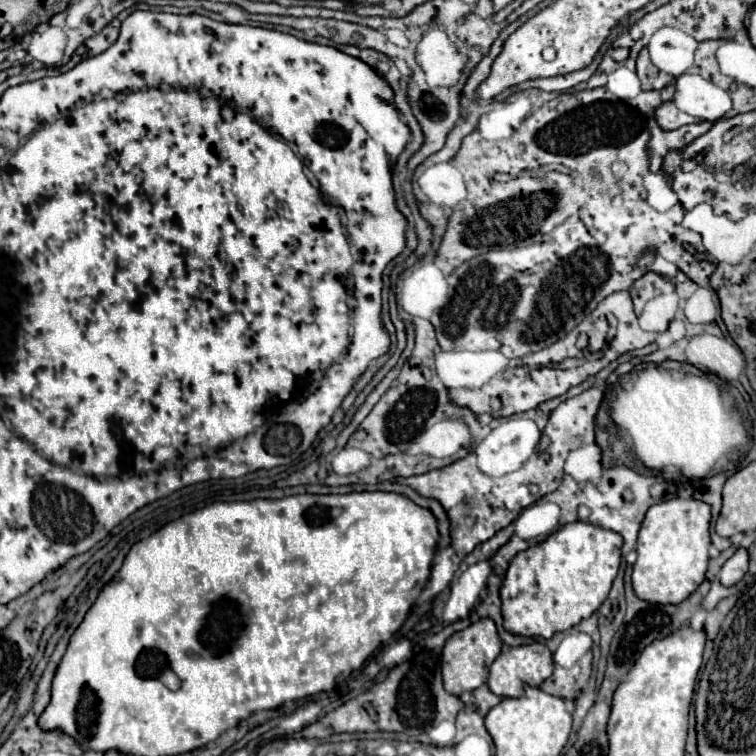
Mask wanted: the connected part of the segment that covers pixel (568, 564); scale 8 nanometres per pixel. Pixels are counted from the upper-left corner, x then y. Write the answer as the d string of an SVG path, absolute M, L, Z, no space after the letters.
M571 522L561 526L557 532L547 536L543 542L521 550L511 562L505 572L501 584L501 612L505 620L505 630L519 636L541 636L551 638L555 632L565 632L577 626L581 620L589 618L601 602L607 598L611 590L611 582L617 576L621 564L621 546L623 538L607 528L589 524L589 522Z

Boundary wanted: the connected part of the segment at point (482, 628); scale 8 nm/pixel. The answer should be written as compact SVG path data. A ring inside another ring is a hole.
M481 618L481 620L473 622L471 626L467 626L465 630L449 636L445 642L445 648L443 648L443 656L441 656L441 672L443 672L445 690L449 694L459 696L461 692L469 692L469 690L483 686L489 676L489 666L499 656L501 646L503 646L503 642L499 638L495 622L491 618Z

